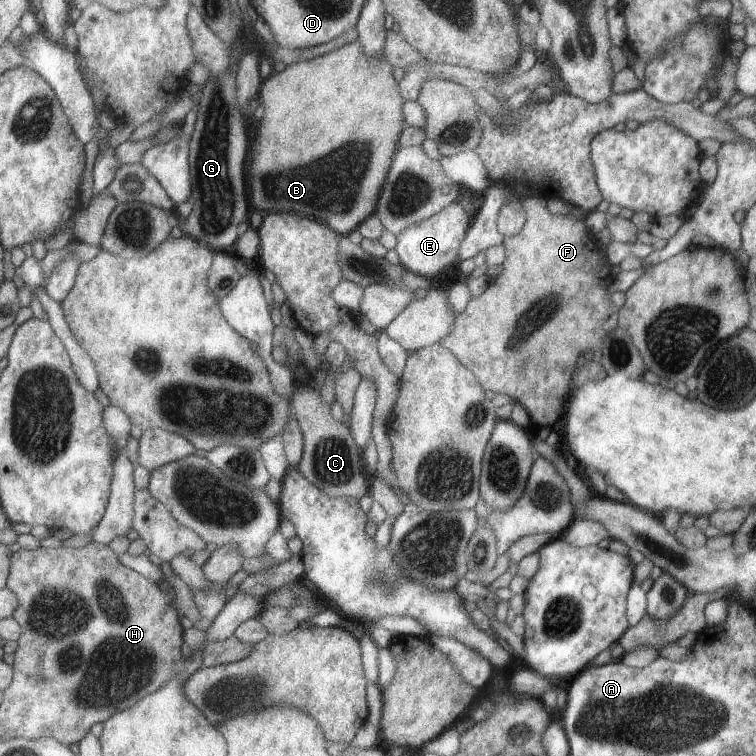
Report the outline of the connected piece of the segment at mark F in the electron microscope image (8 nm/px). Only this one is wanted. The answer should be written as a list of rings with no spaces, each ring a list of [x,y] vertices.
[[[538,194],[534,197],[522,198],[522,208],[526,211],[527,218],[524,224],[524,228],[515,234],[514,236],[505,237],[503,245],[506,250],[506,258],[503,261],[503,270],[491,279],[486,292],[472,297],[468,301],[468,306],[462,314],[458,314],[456,320],[454,320],[454,326],[452,326],[452,332],[440,340],[440,344],[444,348],[448,348],[456,358],[466,367],[474,373],[474,376],[478,378],[478,381],[482,385],[484,390],[492,390],[495,393],[504,393],[511,396],[511,398],[520,402],[524,408],[528,411],[533,422],[541,427],[550,426],[560,418],[564,416],[564,412],[567,407],[568,397],[571,395],[573,389],[573,373],[576,369],[578,358],[585,350],[592,350],[595,352],[601,349],[604,337],[611,330],[616,330],[619,327],[619,309],[612,304],[610,300],[611,291],[608,290],[608,286],[612,284],[615,276],[612,273],[612,266],[608,260],[608,253],[605,253],[600,249],[598,239],[592,234],[586,226],[586,217],[574,216],[574,214],[564,214],[560,216],[558,214],[552,214],[547,207],[547,197],[539,196]]]

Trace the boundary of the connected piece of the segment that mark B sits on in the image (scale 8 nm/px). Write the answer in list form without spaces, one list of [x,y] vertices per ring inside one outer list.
[[[356,39],[322,56],[314,57],[312,60],[291,64],[282,72],[273,71],[268,78],[262,80],[260,100],[264,106],[264,115],[258,122],[256,138],[250,138],[248,151],[248,162],[250,162],[250,166],[248,166],[248,174],[250,174],[248,199],[252,200],[254,208],[258,208],[262,212],[266,210],[266,192],[268,192],[268,210],[304,214],[304,216],[322,221],[340,235],[348,235],[351,231],[356,230],[364,218],[368,218],[375,212],[379,194],[390,170],[390,164],[392,164],[392,156],[399,149],[399,138],[406,125],[403,114],[405,100],[400,96],[400,88],[398,88],[398,81],[393,76],[392,67],[384,53],[380,58],[366,58],[362,44]]]

